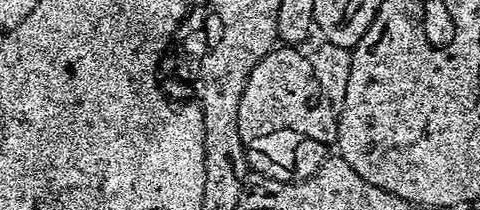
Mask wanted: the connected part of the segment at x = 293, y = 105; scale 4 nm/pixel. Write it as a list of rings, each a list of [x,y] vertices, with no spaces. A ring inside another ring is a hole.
[[[279,46],[255,67],[247,80],[245,94],[241,94],[239,133],[247,151],[250,171],[259,172],[274,180],[308,180],[323,165],[323,161],[332,155],[333,145],[339,138],[339,118],[329,99],[322,93],[306,55],[303,57],[294,47]]]

